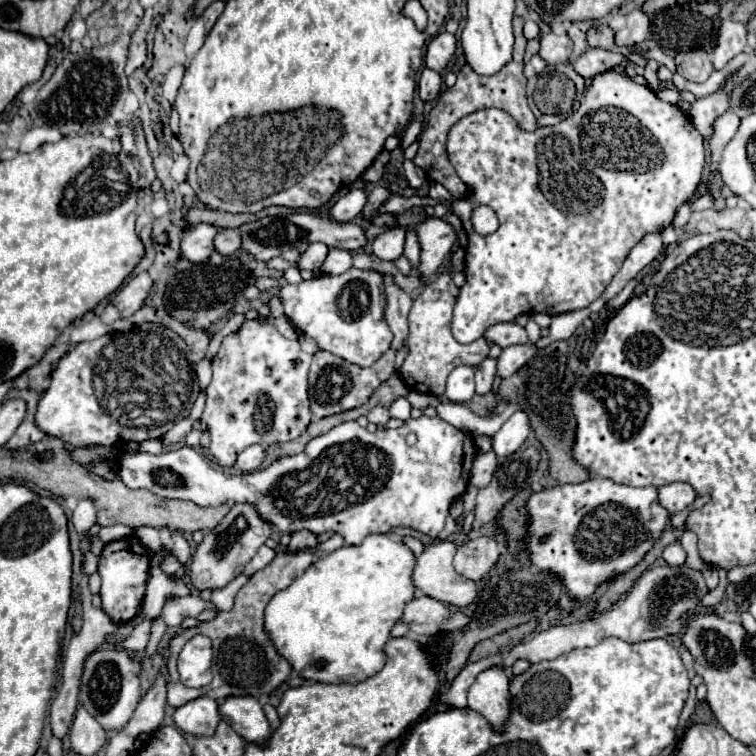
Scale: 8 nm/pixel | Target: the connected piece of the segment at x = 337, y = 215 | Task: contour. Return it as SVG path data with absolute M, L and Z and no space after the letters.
M351 189L347 195L343 195L331 209L331 215L335 221L347 223L353 221L365 207L367 193L363 189Z

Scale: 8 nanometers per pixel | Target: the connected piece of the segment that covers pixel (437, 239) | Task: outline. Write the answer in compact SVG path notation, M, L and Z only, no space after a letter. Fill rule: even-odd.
M437 217L425 219L423 223L415 225L415 233L417 233L419 245L421 245L417 273L419 273L419 279L423 283L427 283L427 281L431 281L433 273L437 271L437 267L441 265L445 255L451 251L453 243L457 241L457 233L453 231L453 227L449 223L445 223L443 219L437 219Z

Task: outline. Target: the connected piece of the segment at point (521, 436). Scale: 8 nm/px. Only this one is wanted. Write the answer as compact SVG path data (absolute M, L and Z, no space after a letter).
M515 411L505 423L503 427L493 435L493 451L497 453L497 457L507 457L511 453L515 453L523 441L527 439L531 427L529 427L529 419L525 411Z

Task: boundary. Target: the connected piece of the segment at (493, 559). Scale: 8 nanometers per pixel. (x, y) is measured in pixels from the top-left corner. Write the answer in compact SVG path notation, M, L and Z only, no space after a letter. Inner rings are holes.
M477 537L463 543L455 555L455 569L471 581L481 581L497 565L499 543L495 537Z

